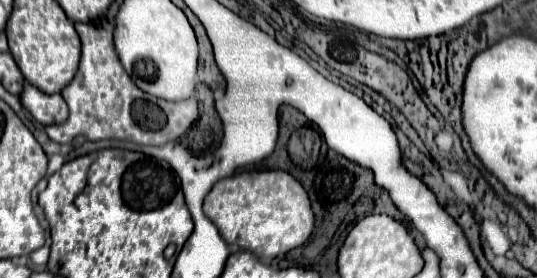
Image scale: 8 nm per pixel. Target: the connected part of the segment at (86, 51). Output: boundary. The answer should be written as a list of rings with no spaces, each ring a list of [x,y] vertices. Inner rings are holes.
[[[106,20],[88,22],[88,24],[76,22],[74,28],[82,42],[80,66],[72,82],[60,92],[62,96],[60,94],[48,96],[28,82],[24,84],[24,92],[20,92],[22,106],[40,124],[46,126],[46,134],[50,140],[58,144],[68,144],[74,136],[86,136],[86,140],[90,142],[130,140],[144,146],[164,146],[180,138],[192,126],[192,122],[198,118],[196,98],[188,98],[182,102],[168,102],[154,96],[146,96],[132,82],[132,78],[128,78],[114,52],[110,22]],[[48,124],[56,124],[56,126],[48,126]]]

